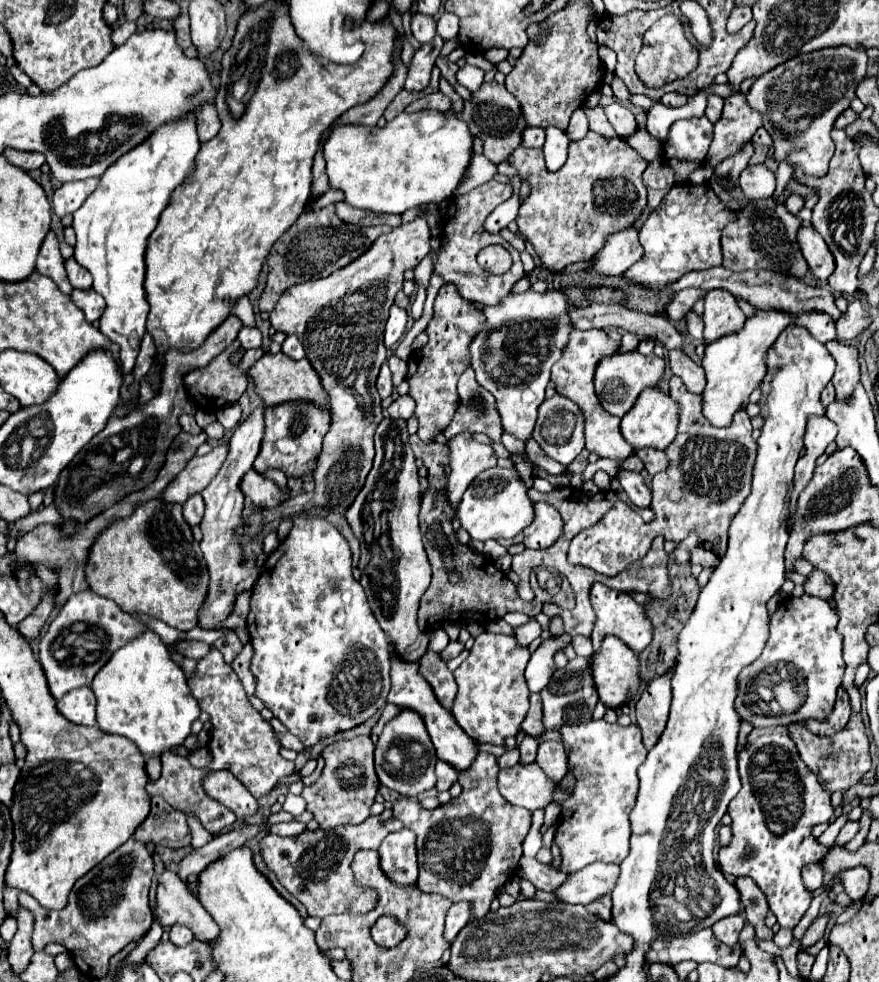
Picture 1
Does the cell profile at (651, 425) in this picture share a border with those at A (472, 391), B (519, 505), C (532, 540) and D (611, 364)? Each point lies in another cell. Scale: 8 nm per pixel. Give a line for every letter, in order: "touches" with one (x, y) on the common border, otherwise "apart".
A: apart
B: apart
C: apart
D: touches (637, 399)

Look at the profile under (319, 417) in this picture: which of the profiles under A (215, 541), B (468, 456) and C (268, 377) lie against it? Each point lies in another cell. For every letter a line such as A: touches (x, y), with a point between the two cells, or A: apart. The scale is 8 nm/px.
A: touches (262, 437)
B: apart
C: touches (298, 399)

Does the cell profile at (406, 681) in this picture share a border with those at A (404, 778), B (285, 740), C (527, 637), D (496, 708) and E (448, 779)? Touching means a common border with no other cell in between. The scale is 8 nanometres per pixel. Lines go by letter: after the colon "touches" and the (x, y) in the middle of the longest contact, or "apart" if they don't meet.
A: touches (426, 728)
B: apart
C: apart
D: touches (462, 728)
E: touches (449, 765)

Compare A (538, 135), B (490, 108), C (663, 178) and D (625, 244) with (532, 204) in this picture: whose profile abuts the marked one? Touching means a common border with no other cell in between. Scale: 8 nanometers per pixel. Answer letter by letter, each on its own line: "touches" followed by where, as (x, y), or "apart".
A: touches (531, 147)
B: touches (512, 152)
C: touches (644, 184)
D: touches (609, 235)

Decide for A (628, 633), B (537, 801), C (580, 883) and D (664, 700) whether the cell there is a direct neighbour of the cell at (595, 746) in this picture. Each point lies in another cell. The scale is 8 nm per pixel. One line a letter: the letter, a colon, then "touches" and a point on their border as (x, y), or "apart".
A: apart
B: touches (553, 793)
C: touches (593, 863)
D: touches (641, 737)

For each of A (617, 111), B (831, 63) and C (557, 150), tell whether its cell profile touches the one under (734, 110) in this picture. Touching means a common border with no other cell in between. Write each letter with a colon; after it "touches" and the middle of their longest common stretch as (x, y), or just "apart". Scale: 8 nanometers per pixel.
A: apart
B: touches (754, 109)
C: apart

